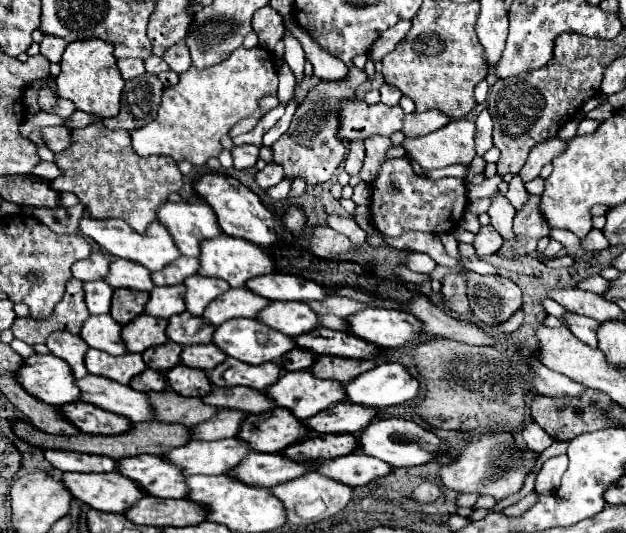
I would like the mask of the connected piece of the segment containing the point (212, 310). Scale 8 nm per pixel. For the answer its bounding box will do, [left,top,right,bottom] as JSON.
[202,288,270,326]

